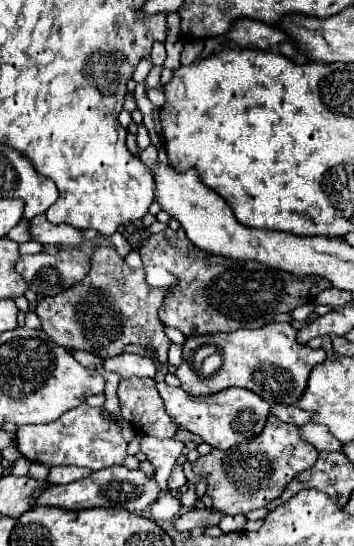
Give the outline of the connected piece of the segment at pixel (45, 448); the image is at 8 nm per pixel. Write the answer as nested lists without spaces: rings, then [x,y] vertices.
[[[86,403],[66,411],[60,419],[56,419],[56,423],[20,425],[16,431],[16,445],[30,461],[48,465],[78,465],[92,471],[120,465],[126,457],[126,439],[122,437],[122,429],[116,417],[110,415],[106,419],[104,407],[88,407]]]

